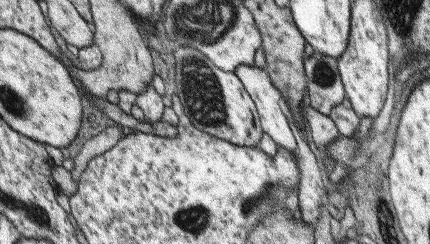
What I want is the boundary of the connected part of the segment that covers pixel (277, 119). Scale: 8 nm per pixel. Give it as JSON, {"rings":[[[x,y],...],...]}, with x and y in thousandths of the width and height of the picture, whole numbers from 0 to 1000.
{"rings":[[[558,270],[542,299],[588,418],[609,537],[630,561],[647,607],[684,623],[688,586],[674,545],[674,512],[647,439],[651,377],[642,373],[619,291],[588,270]]]}

